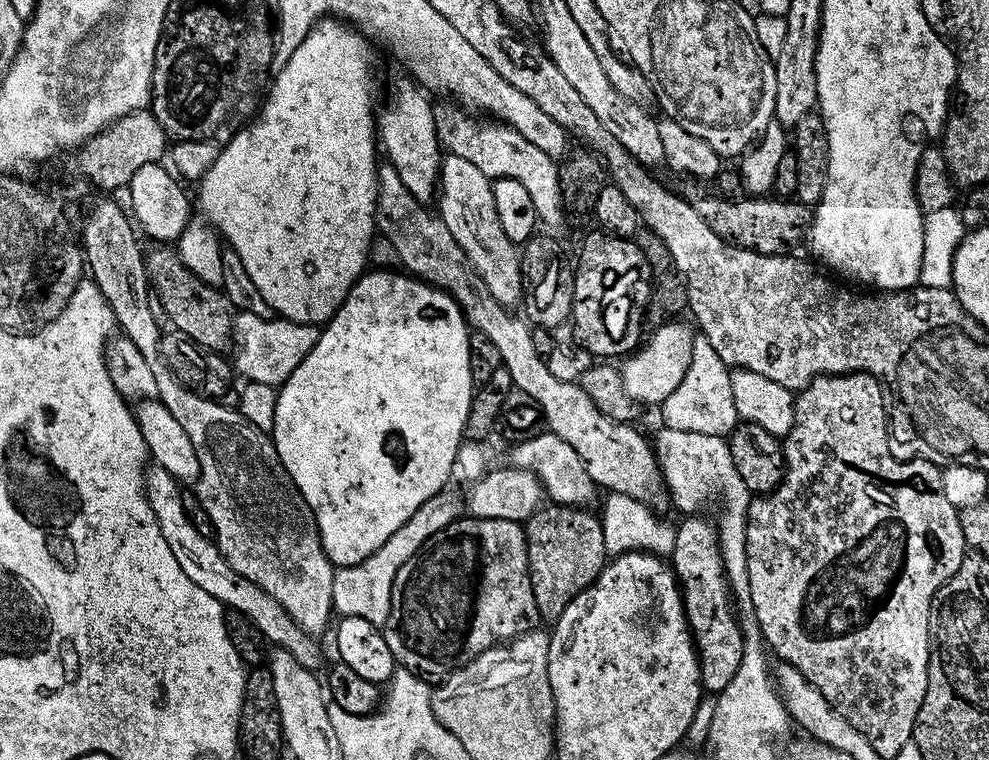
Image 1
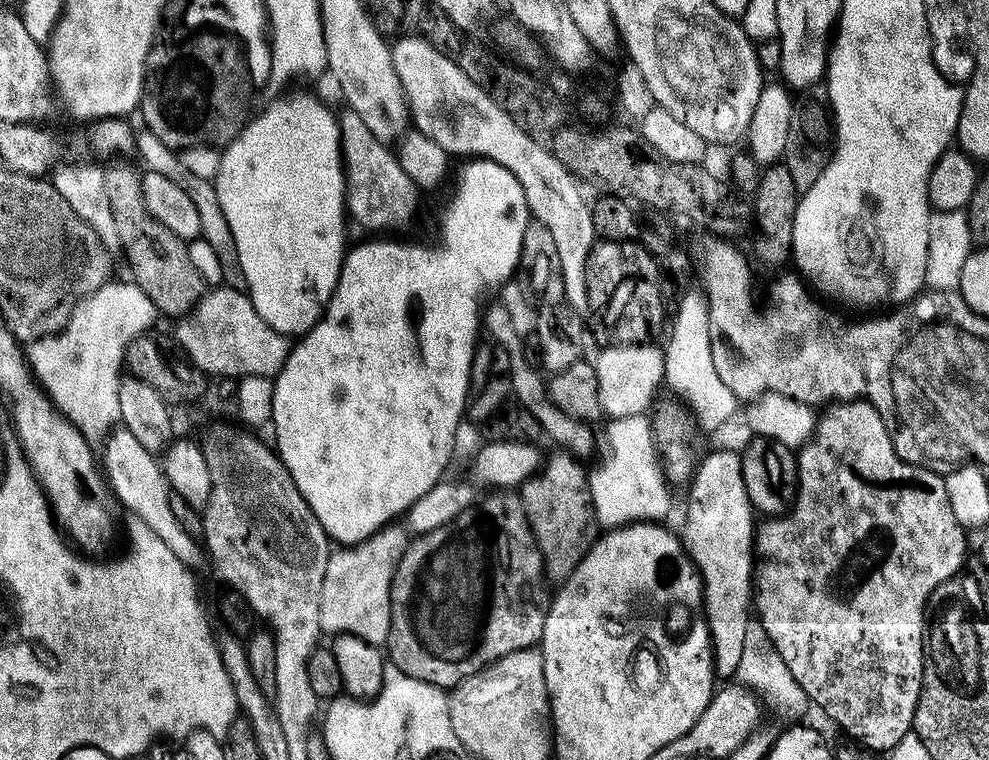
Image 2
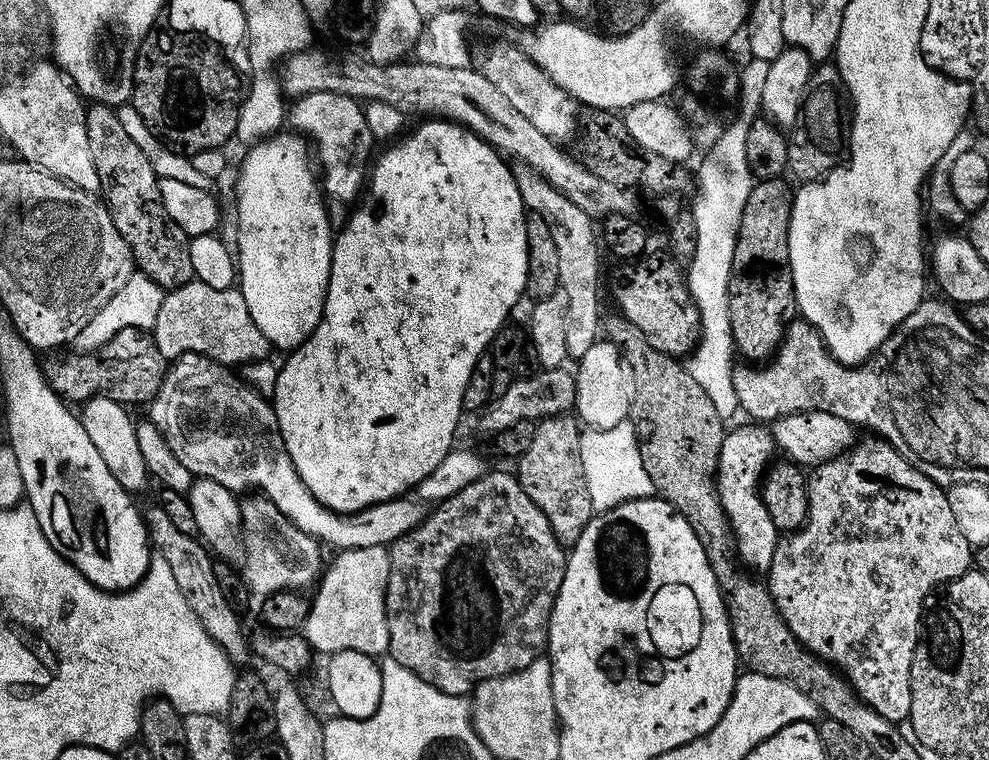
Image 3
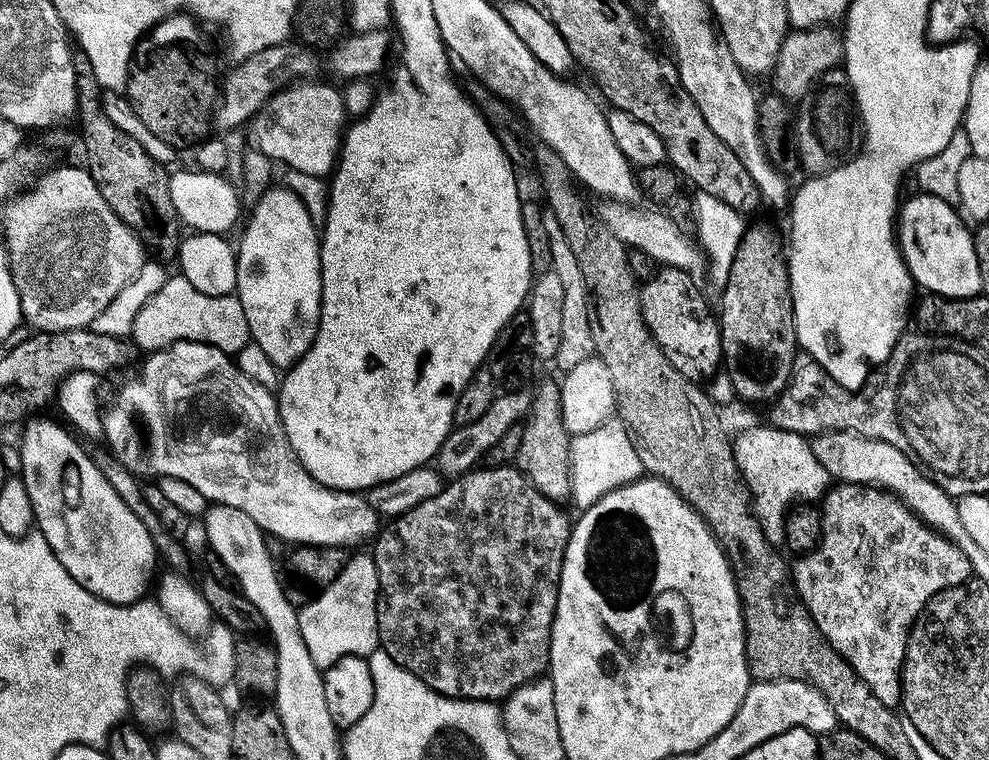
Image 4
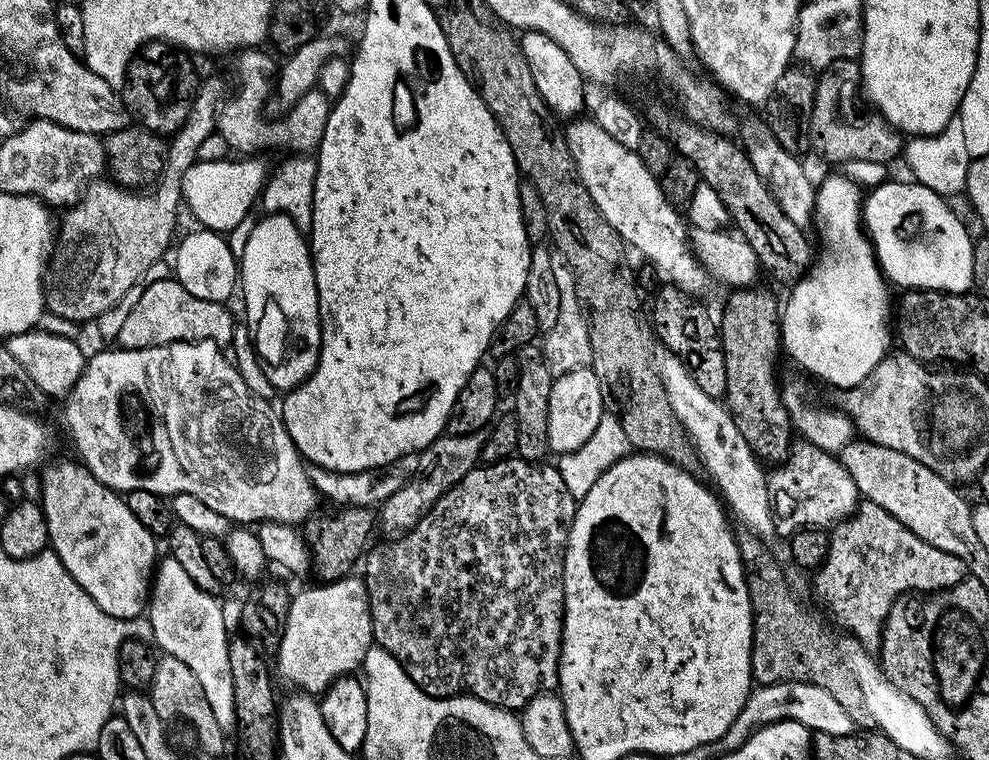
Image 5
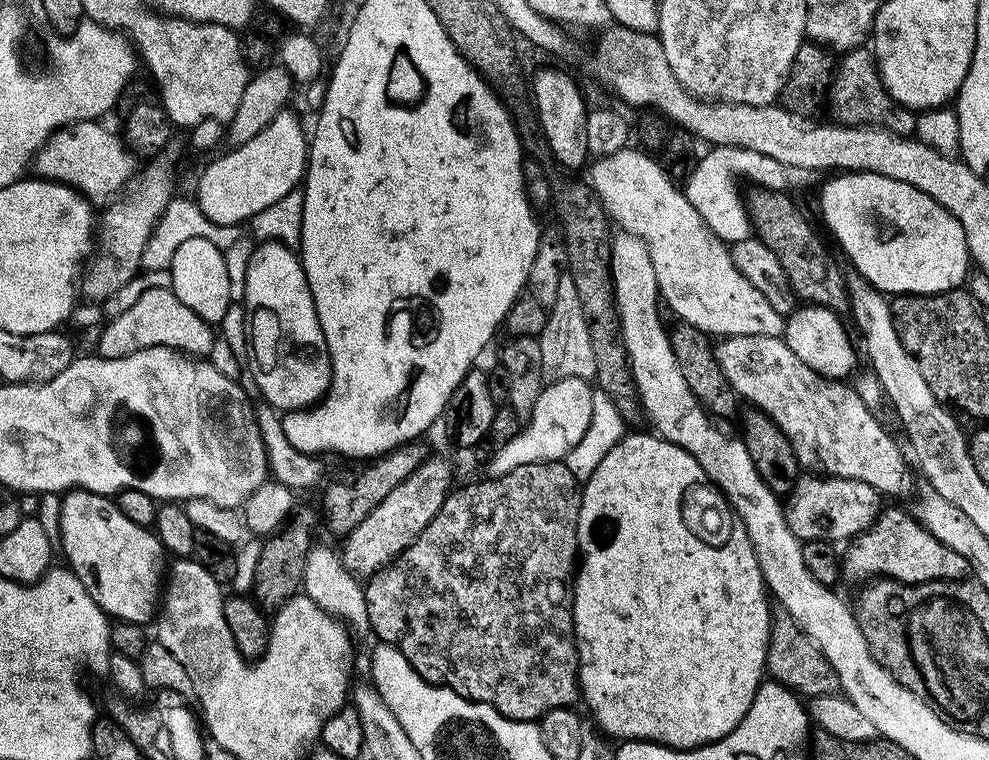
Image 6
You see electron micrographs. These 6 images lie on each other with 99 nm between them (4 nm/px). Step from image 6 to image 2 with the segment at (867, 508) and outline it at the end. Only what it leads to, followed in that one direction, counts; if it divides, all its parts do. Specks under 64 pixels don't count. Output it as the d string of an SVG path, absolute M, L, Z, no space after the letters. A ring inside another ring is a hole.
M735 450L712 452L705 460L703 457L697 463L696 471L687 485L688 505L684 508L682 543L704 583L704 620L708 624L712 639L712 663L715 664L716 675L720 678L735 677L738 666L741 665L746 624L754 608L754 541L758 520L750 498L747 497L746 486L743 485L740 455L741 453Z

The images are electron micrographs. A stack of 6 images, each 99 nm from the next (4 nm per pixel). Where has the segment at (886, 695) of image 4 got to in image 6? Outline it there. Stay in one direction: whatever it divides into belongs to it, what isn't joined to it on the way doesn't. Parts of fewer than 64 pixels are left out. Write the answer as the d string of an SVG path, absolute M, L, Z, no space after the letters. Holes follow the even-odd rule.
M885 507L862 534L852 537L842 552L842 576L846 581L868 582L873 578L900 580L903 584L925 584L931 580L963 580L970 569L962 554L952 552L930 530L920 525L911 511Z

